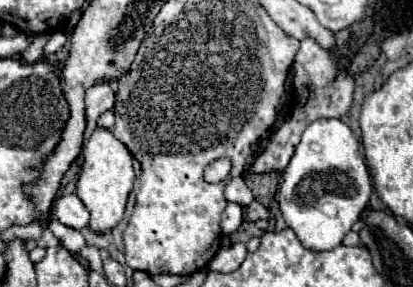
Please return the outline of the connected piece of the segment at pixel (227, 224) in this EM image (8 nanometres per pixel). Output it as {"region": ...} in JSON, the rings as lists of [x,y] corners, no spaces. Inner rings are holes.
{"region":[[[227,203],[225,211],[223,211],[223,219],[221,219],[221,231],[225,235],[231,235],[239,229],[241,223],[243,223],[243,207]]]}

